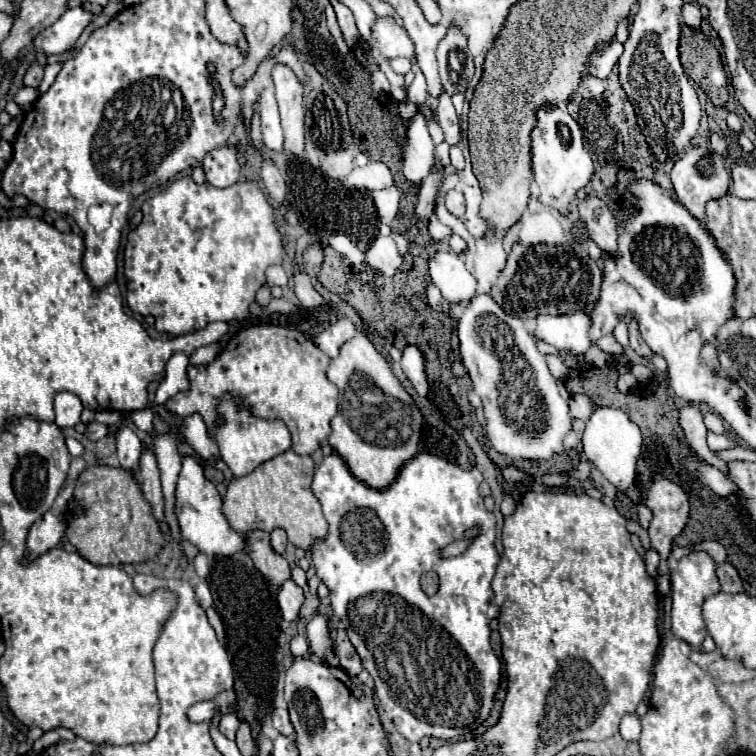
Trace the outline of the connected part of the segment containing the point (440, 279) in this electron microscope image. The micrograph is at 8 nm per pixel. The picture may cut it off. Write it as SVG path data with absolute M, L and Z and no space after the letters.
M440 250L428 260L430 278L442 292L442 296L450 302L468 302L474 294L476 280L466 270L464 262L448 250Z

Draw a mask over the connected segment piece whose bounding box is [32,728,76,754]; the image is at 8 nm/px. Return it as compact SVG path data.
M54 728L54 730L48 730L48 732L44 732L38 740L34 740L32 752L34 752L34 754L40 754L40 752L46 750L48 746L52 746L52 744L56 744L56 742L62 742L62 740L70 742L72 738L76 738L76 736L74 736L70 730L66 730L66 728Z

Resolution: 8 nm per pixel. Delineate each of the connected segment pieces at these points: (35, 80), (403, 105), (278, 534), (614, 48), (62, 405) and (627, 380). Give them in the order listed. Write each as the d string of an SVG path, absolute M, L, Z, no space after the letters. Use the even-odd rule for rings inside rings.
M34 60L34 62L28 66L28 70L26 70L24 84L26 84L26 86L34 86L34 88L38 88L38 84L42 82L42 74L44 74L42 64L40 64L38 60Z
M404 98L404 102L400 102L400 106L398 106L398 112L400 112L400 118L402 120L412 122L414 116L416 116L416 112L418 112L418 108L412 106L412 102L408 102L408 98Z
M276 528L276 530L270 534L270 544L272 544L272 548L274 548L278 554L284 554L284 542L288 542L288 540L286 540L286 532L284 532L282 528Z
M616 38L610 40L608 44L600 44L598 50L594 52L594 56L590 58L590 62L586 64L588 72L598 78L608 78L612 68L616 66L620 54L622 54L622 44Z
M58 392L54 396L54 412L56 412L56 424L60 428L72 428L74 424L80 422L80 412L82 412L82 402L76 394L72 392Z
M626 372L626 374L622 374L620 378L618 378L618 390L623 393L630 392L632 388L638 385L638 380L632 376L631 372Z

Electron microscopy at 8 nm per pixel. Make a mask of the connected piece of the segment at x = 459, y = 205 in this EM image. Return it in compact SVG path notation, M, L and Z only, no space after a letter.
M450 190L446 192L446 208L456 214L462 216L464 214L464 194L460 190Z

